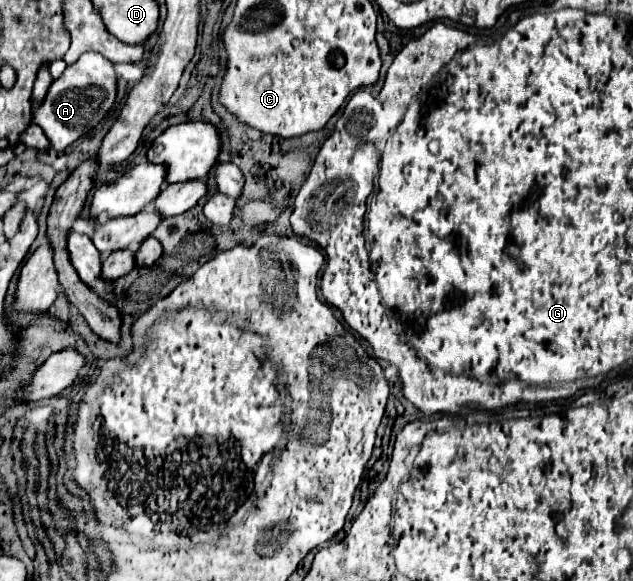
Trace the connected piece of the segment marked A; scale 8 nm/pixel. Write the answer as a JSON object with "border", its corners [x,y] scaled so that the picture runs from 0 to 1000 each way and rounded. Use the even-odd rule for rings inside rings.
{"border":[[[134,90],[122,107],[103,117],[96,134],[84,138],[71,176],[55,189],[52,210],[62,213],[87,258],[103,258],[131,231],[144,227],[182,182],[185,127],[182,110],[153,90]]]}

